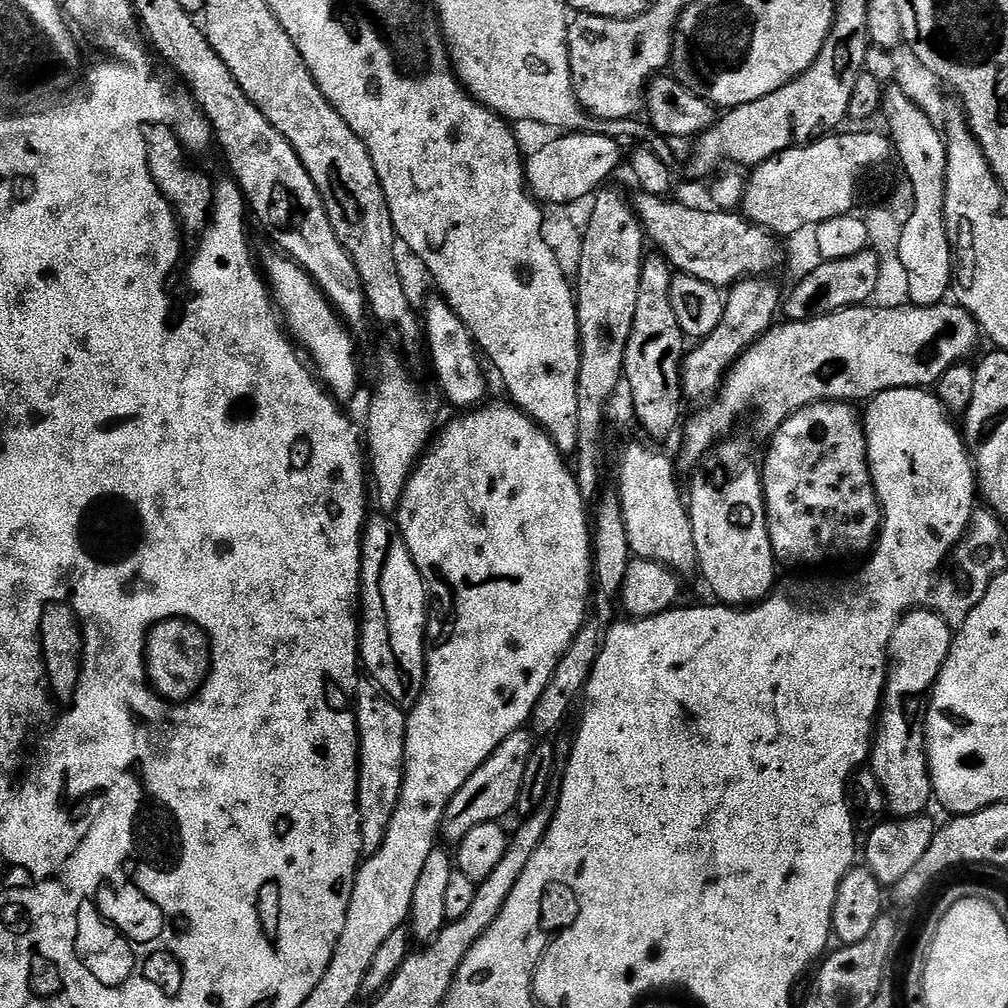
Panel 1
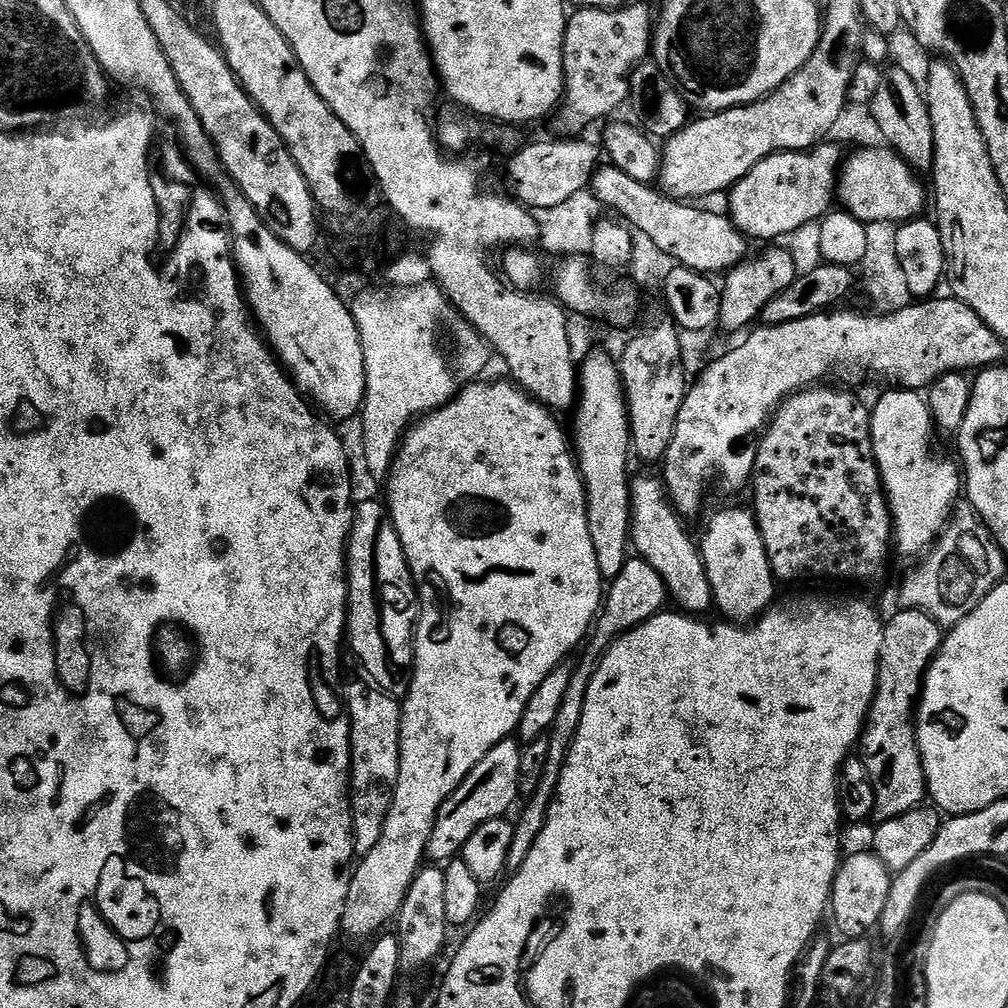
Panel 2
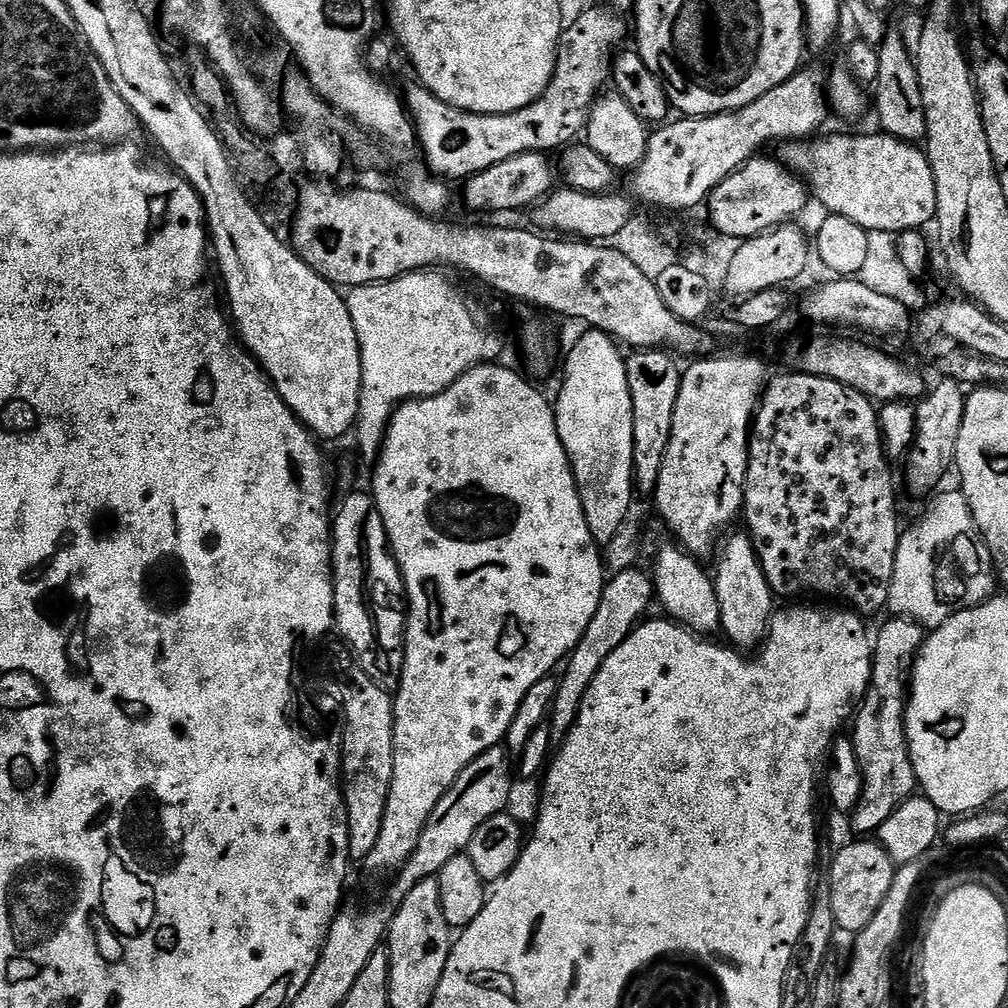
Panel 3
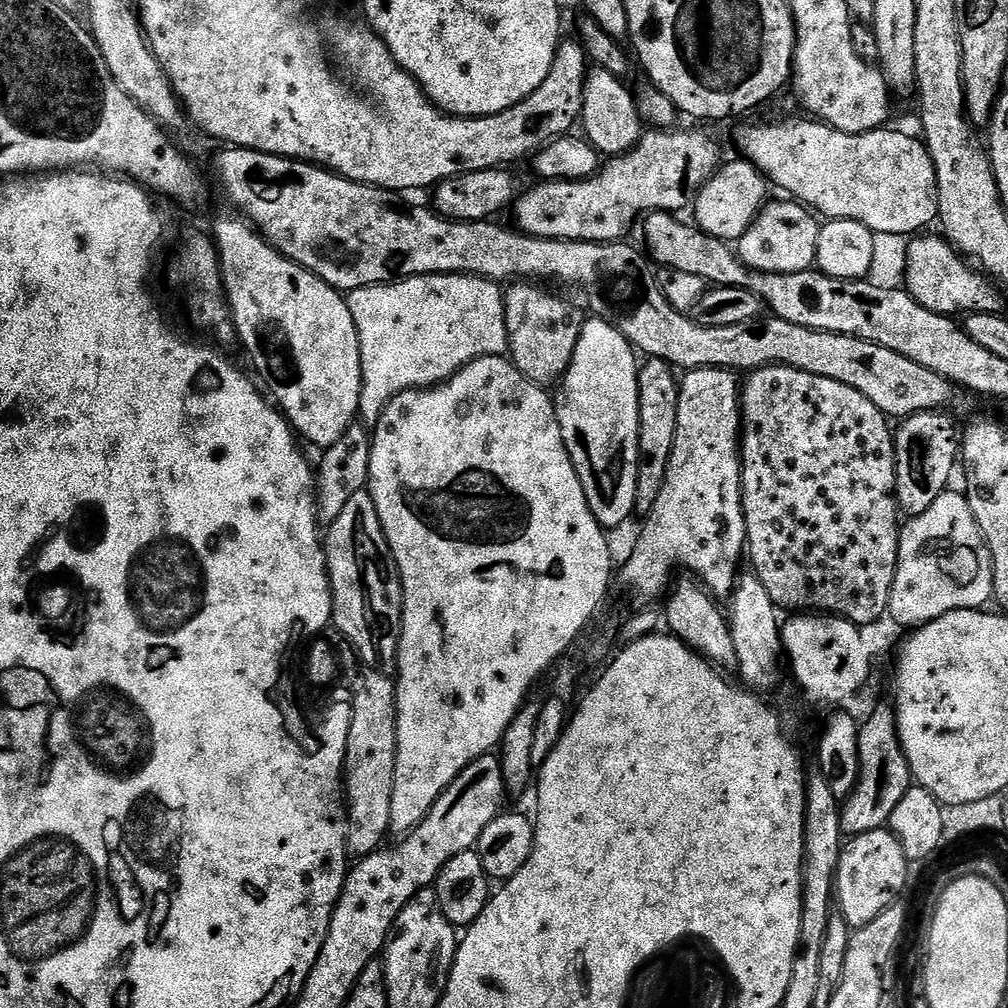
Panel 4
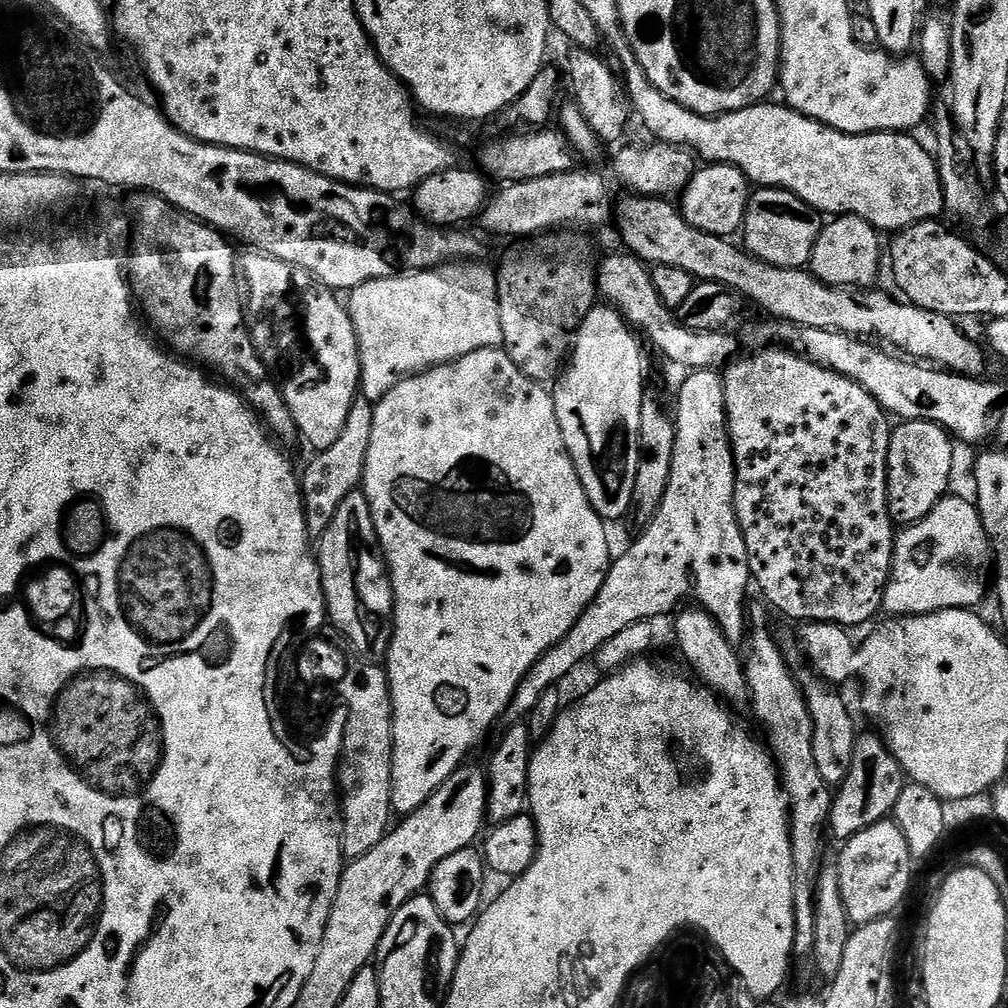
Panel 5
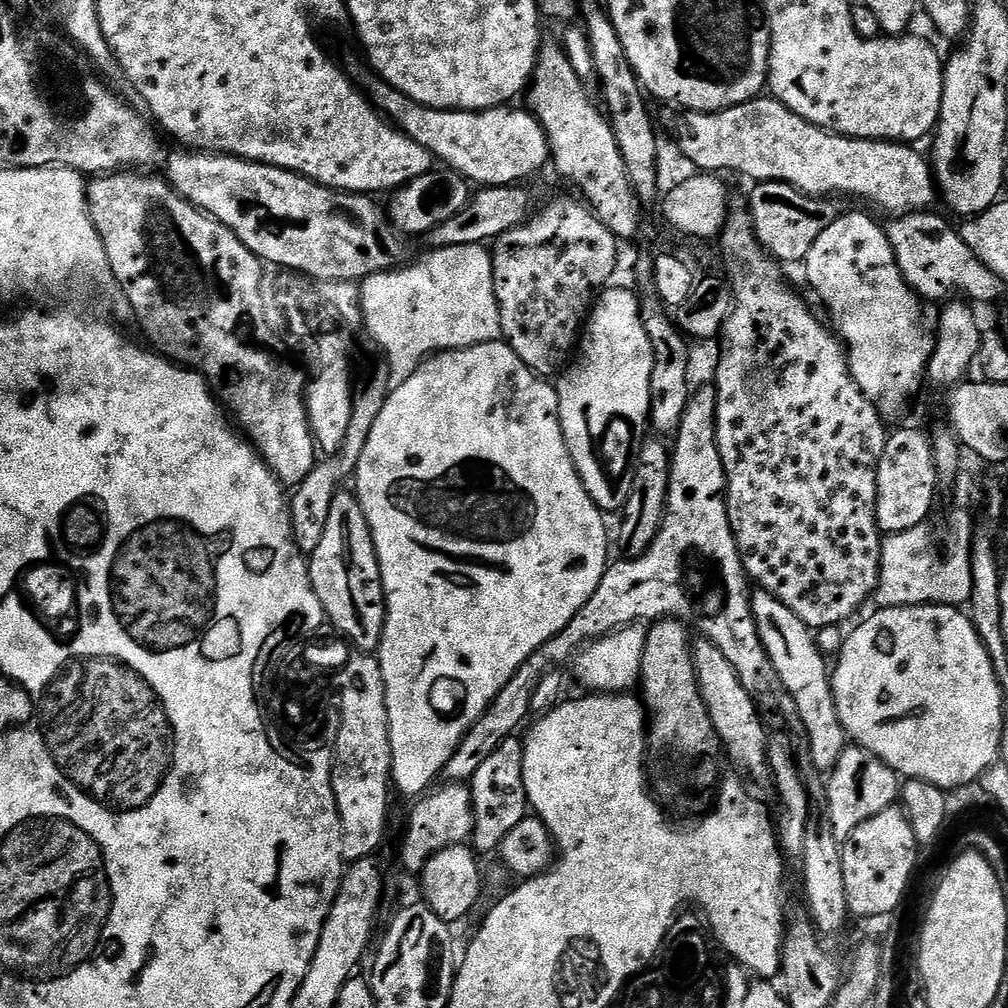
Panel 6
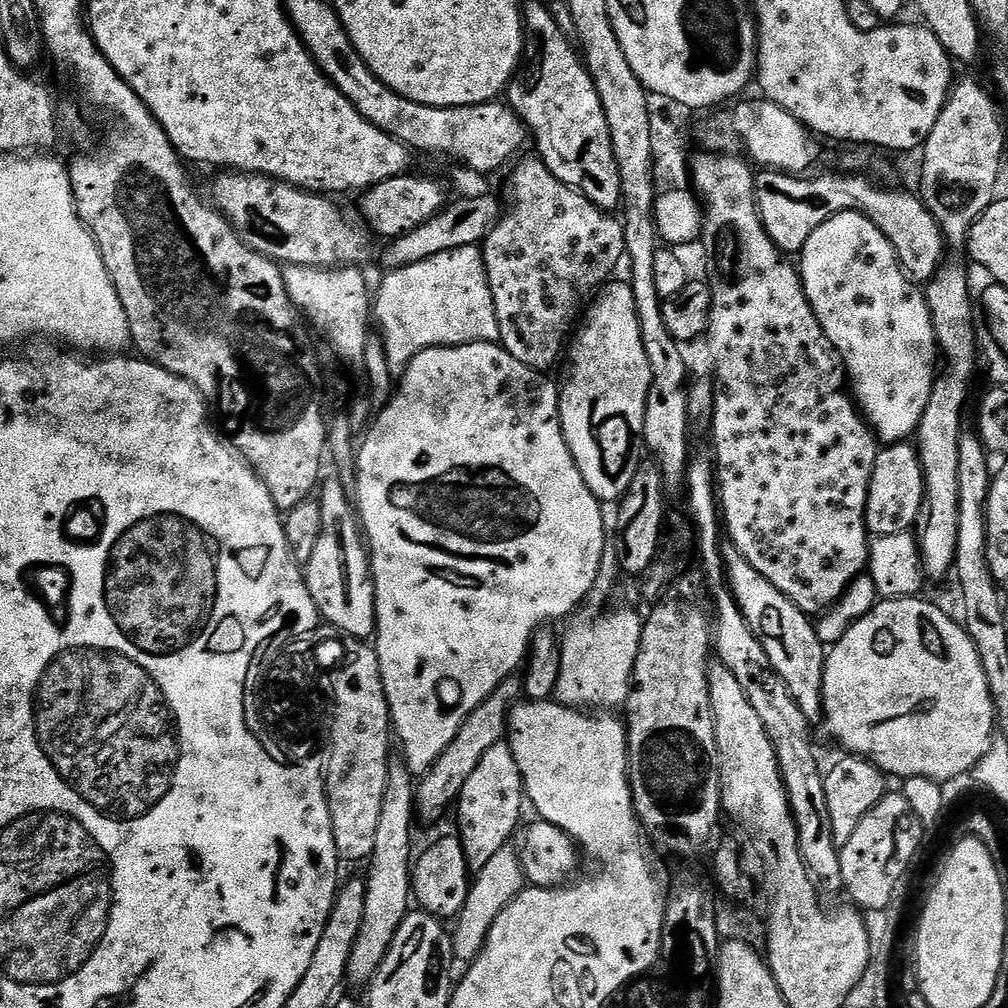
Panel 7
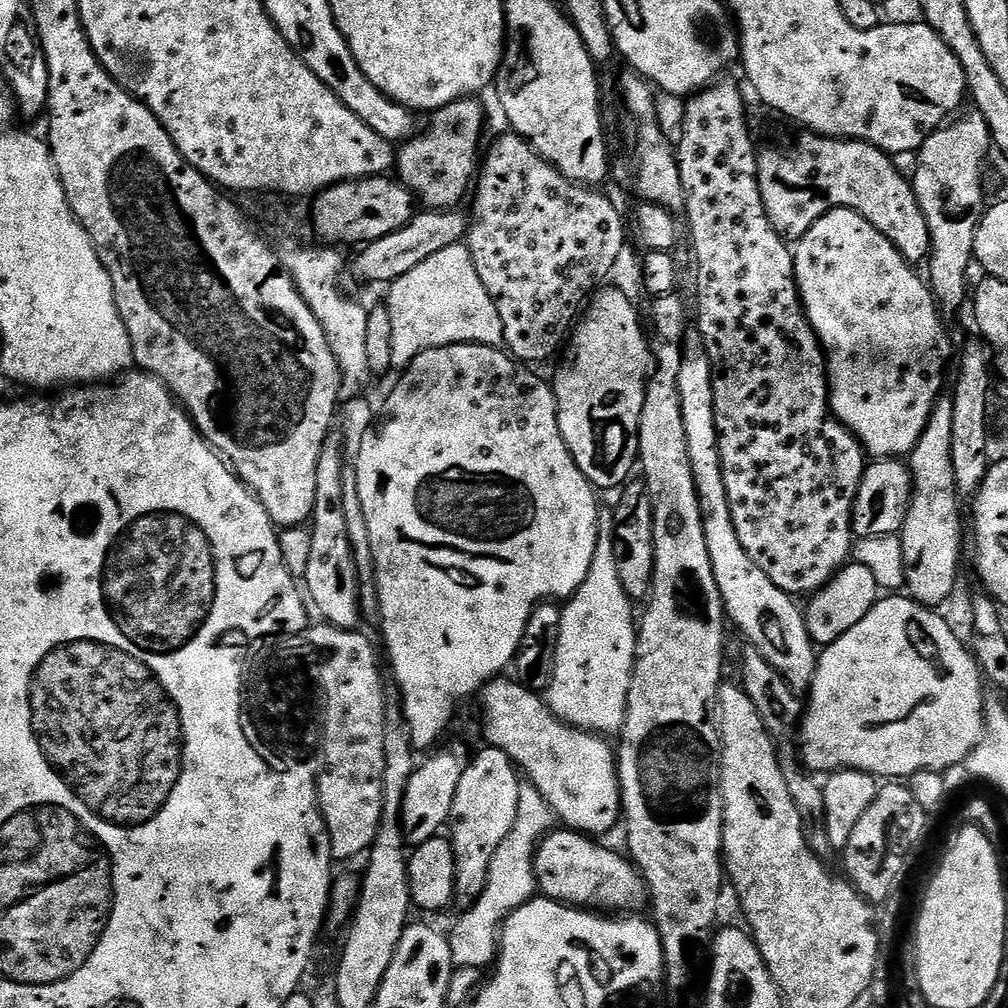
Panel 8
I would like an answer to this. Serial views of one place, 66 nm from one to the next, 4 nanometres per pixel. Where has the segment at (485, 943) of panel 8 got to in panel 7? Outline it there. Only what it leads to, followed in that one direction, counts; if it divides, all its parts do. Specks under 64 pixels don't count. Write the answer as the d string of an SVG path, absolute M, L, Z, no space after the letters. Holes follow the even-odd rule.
M511 847L498 850L498 854L490 858L489 864L482 866L482 870L475 873L474 883L466 898L466 906L462 906L459 916L455 917L456 929L453 927L450 932L452 955L457 961L471 962L476 959L490 934L490 926L494 926L494 918L498 918L498 914L502 914L502 910L510 906L512 899L524 891L525 887L520 857Z

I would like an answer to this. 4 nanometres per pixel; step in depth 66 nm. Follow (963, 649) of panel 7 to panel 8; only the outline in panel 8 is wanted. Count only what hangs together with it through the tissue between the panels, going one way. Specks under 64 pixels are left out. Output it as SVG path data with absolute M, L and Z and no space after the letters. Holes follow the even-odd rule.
M888 594L877 599L876 604L846 634L836 637L827 645L828 649L819 653L816 672L812 676L812 686L807 693L806 707L798 724L798 751L805 768L813 774L831 774L842 768L856 768L860 772L869 772L877 778L911 778L916 772L943 773L948 767L963 764L980 737L984 733L984 702L986 692L982 685L982 673L976 665L976 657L969 647L954 636L950 627L939 617L936 610L924 608L917 600L904 594Z

